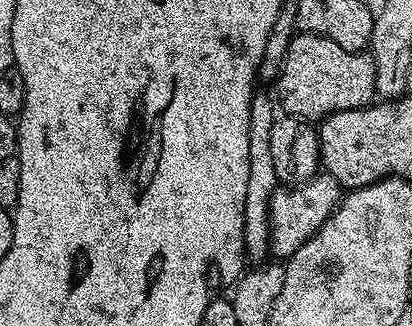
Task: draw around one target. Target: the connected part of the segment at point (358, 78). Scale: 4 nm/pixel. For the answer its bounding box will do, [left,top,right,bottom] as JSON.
[276,32,375,122]

